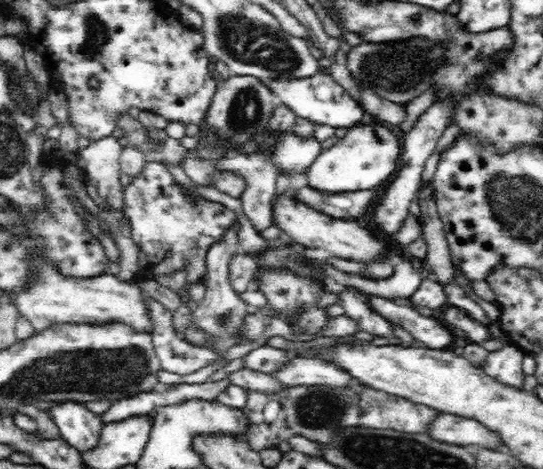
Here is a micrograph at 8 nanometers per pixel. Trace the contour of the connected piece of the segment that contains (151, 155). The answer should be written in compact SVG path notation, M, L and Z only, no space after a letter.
M131 117L118 119L117 132L131 137L131 145L145 153L148 162L161 162L163 165L180 165L182 155L187 151L179 139L172 138L163 129L148 128L148 133Z

